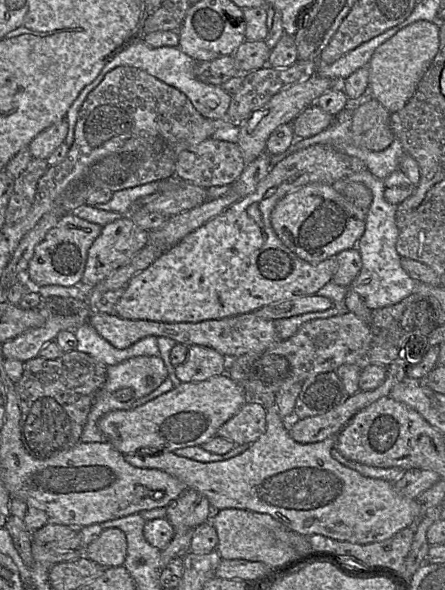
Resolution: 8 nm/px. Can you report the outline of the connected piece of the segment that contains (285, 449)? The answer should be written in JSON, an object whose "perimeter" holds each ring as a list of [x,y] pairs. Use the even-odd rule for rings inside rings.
{"perimeter":[[[264,395],[263,397],[258,397],[258,399],[249,399],[249,400],[258,400],[266,409],[266,430],[260,436],[260,438],[256,440],[254,443],[250,444],[249,447],[243,453],[231,459],[228,459],[226,461],[202,463],[192,459],[177,456],[173,452],[160,452],[153,454],[129,453],[127,455],[124,455],[125,461],[134,467],[159,469],[172,475],[173,477],[181,481],[188,489],[194,489],[200,492],[201,494],[203,494],[204,496],[206,496],[207,499],[209,500],[209,503],[213,511],[218,511],[226,508],[237,508],[237,509],[245,509],[253,512],[258,512],[258,513],[269,514],[274,519],[285,525],[289,530],[294,531],[303,536],[311,536],[313,534],[319,534],[332,538],[335,541],[348,541],[354,544],[370,544],[389,539],[393,537],[397,532],[399,532],[400,530],[406,527],[414,527],[416,522],[421,520],[422,518],[421,509],[417,501],[415,499],[410,499],[399,495],[395,491],[393,483],[382,479],[365,477],[360,473],[358,473],[357,471],[341,465],[339,462],[337,462],[331,457],[331,450],[335,449],[335,444],[337,442],[337,435],[331,436],[330,438],[321,442],[316,442],[311,444],[297,443],[290,437],[289,430],[285,428],[282,419],[278,414],[275,395]]]}

